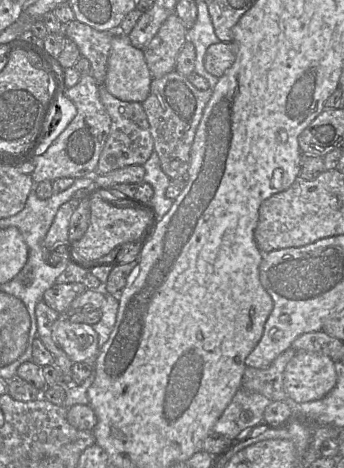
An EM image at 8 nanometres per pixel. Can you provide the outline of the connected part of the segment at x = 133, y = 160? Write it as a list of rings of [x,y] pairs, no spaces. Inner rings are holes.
[[[99,85],[99,98],[110,116],[109,135],[99,157],[96,174],[105,175],[130,165],[142,165],[154,152],[154,142],[147,115],[140,102],[126,102],[109,93],[105,85]]]

